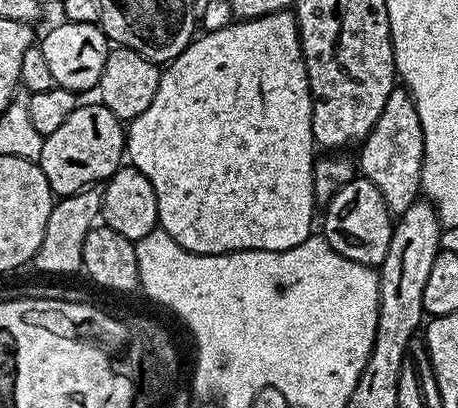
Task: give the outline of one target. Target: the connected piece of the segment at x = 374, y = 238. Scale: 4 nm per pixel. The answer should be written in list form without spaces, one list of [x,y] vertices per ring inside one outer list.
[[[357,175],[346,186],[330,198],[330,202],[323,209],[324,241],[342,258],[350,258],[350,262],[358,262],[369,266],[378,266],[386,258],[390,250],[390,238],[394,227],[394,217],[388,211],[386,202],[382,202],[382,194],[378,194],[378,186],[367,180],[365,176]]]

